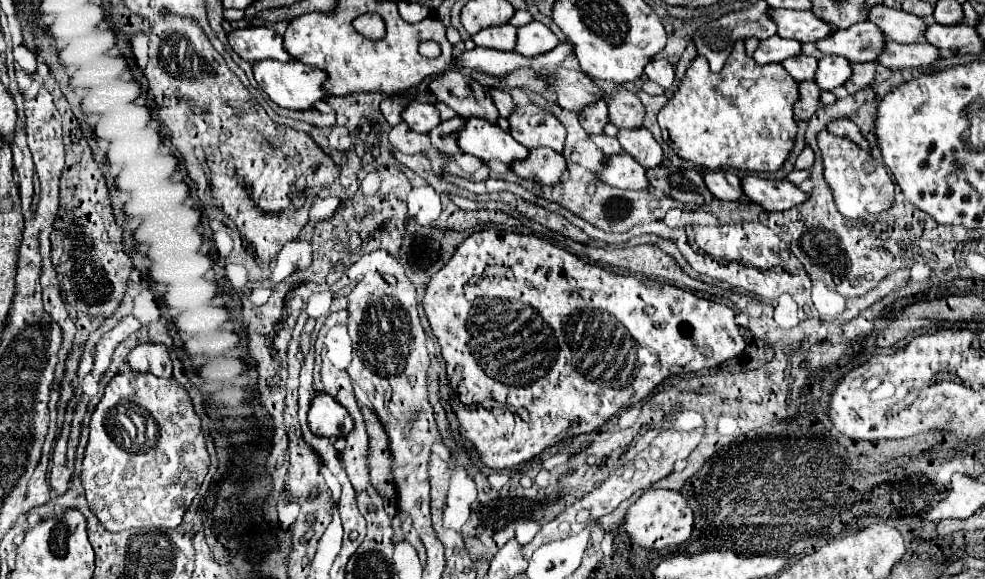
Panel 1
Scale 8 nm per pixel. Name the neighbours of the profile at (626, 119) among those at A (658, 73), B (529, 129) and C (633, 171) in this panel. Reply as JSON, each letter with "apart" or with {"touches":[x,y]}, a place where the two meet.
{"A":"apart","B":"apart","C":"apart"}

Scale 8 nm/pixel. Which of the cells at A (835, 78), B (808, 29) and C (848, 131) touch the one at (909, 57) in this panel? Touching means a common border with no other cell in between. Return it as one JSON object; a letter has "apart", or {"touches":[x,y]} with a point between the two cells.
{"A":"apart","B":"apart","C":"apart"}

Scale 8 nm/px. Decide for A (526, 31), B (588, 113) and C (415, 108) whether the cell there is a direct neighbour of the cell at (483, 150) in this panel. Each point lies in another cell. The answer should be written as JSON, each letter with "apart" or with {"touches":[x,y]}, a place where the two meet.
{"A":"apart","B":"apart","C":"apart"}

